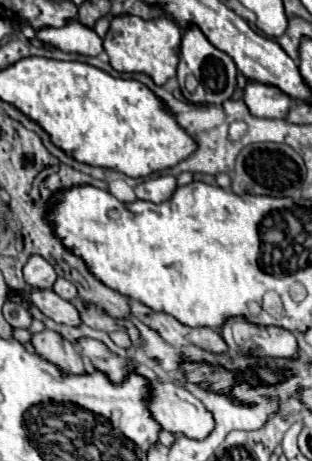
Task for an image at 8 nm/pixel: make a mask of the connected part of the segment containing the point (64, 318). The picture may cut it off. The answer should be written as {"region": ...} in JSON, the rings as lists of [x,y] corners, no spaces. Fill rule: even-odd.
{"region":[[[30,289],[30,301],[46,317],[52,317],[58,323],[66,323],[66,325],[72,325],[72,327],[78,327],[82,323],[78,309],[70,301],[58,297],[52,289],[44,289],[44,291]]]}

